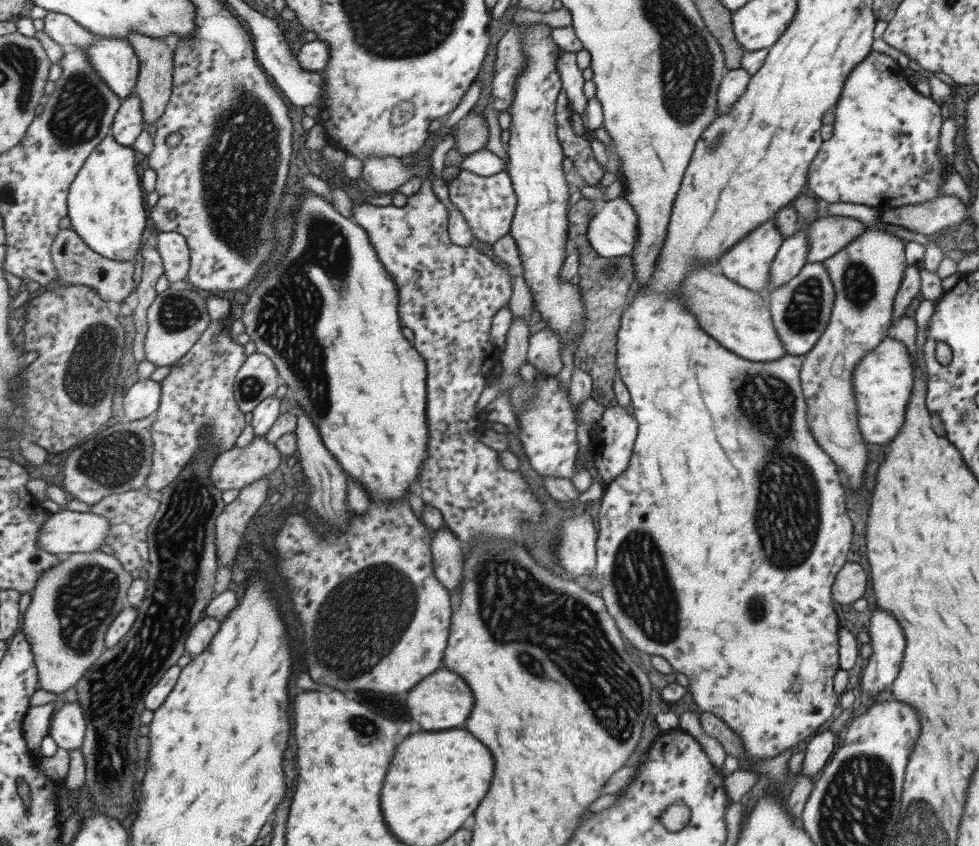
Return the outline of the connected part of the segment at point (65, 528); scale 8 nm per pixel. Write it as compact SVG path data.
M59 510L48 518L38 536L38 545L45 552L93 552L106 544L110 522L91 512Z

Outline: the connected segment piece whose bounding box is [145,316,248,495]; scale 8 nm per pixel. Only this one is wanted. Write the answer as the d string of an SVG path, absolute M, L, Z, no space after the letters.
M232 316L216 317L196 346L170 368L170 373L161 382L160 409L153 414L154 463L145 484L145 490L151 494L159 495L198 458L198 452L206 446L202 437L206 426L210 426L212 448L223 453L236 447L238 438L248 427L247 416L240 409L234 389L237 375L248 357L245 346L241 346L232 334L232 321Z

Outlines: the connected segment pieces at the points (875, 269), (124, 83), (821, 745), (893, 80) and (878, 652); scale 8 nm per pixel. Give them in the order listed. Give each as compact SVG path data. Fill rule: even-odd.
M869 229L865 230L865 234L859 234L845 248L841 248L837 254L833 254L831 258L822 262L834 289L834 303L823 332L809 353L801 356L802 361L798 373L802 396L805 397L805 404L807 404L809 430L813 430L813 438L821 446L821 450L825 450L825 454L829 454L829 458L833 458L845 491L847 488L850 492L857 490L857 488L861 490L863 472L865 472L865 464L867 464L865 442L861 440L857 428L856 404L852 391L852 370L865 354L874 350L886 337L891 325L892 302L899 284L903 280L904 268L906 267L904 245L905 242L892 236L891 233L879 229Z
M94 34L96 42L87 47L90 61L101 78L124 100L135 94L140 78L140 58L127 38Z
M830 731L821 732L821 734L813 736L804 750L801 773L814 775L823 769L831 754L833 754L833 744L835 744L835 738Z
M871 49L845 77L839 98L831 111L831 136L817 149L806 176L808 193L815 199L821 198L827 203L867 205L883 211L927 202L941 195L937 188L951 165L944 167L937 149L941 128L939 106L914 89L895 60Z
M875 608L869 621L872 653L865 660L860 684L871 699L882 690L890 690L900 669L905 641L898 622L888 612Z

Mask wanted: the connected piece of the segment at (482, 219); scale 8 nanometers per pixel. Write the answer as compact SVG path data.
M461 165L457 170L457 176L448 183L451 202L461 211L473 230L473 235L479 241L494 246L497 241L511 233L515 219L519 198L512 176L507 170L487 177L461 168Z

